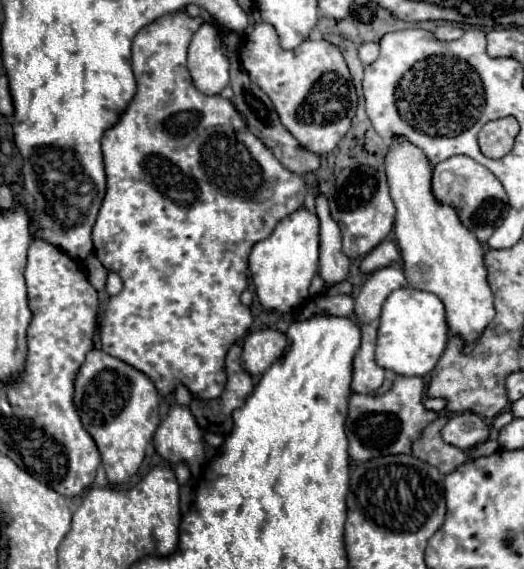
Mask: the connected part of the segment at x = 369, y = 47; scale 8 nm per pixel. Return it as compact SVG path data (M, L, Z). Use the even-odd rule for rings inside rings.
M362 43L358 47L358 55L360 55L360 61L364 65L372 63L376 57L378 57L378 43Z

